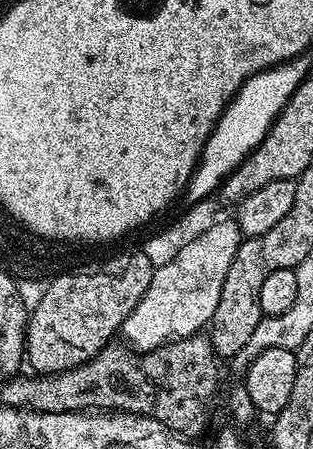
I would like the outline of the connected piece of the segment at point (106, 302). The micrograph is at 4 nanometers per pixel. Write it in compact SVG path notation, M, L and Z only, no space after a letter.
M143 250L131 252L128 256L119 256L108 264L99 264L96 268L83 268L80 272L63 272L51 285L42 289L40 299L33 304L27 322L27 342L25 345L25 360L32 364L34 371L39 374L54 374L70 368L81 366L108 347L109 342L122 329L123 323L145 292L149 288L152 268L148 267L148 259Z

